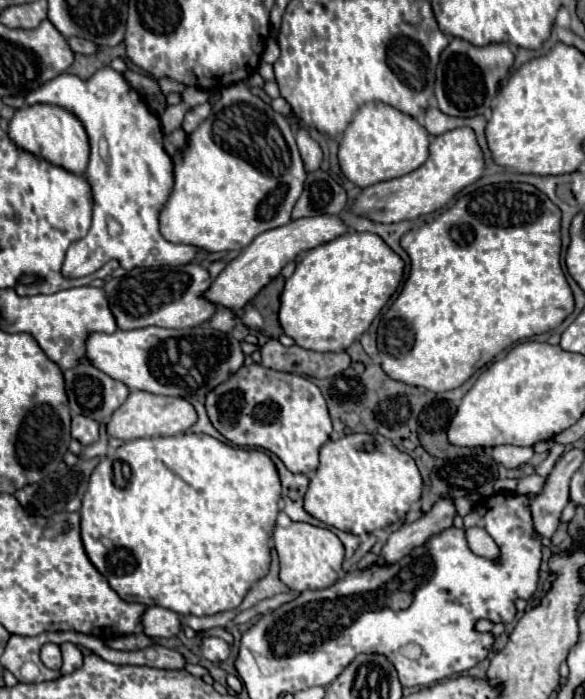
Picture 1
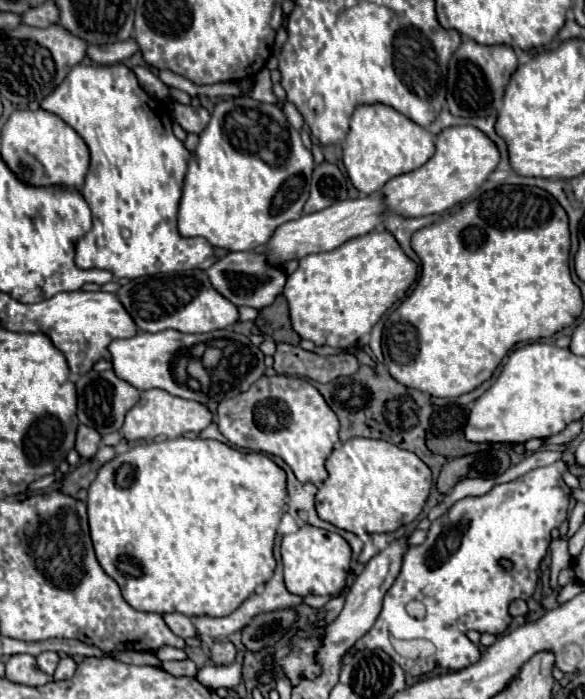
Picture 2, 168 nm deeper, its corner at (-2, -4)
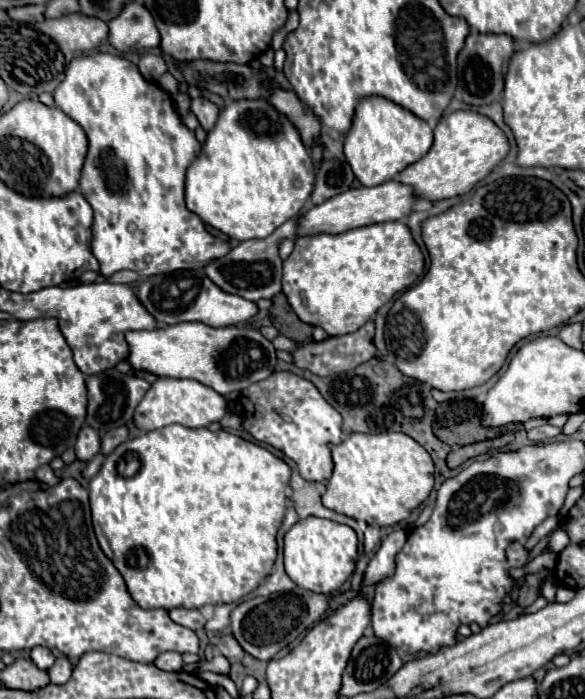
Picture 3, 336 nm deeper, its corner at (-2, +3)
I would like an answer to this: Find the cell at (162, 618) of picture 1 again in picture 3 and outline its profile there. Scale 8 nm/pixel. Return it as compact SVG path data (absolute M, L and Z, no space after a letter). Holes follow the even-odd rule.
M177 607L177 609L169 611L169 617L175 623L179 623L179 625L191 629L191 631L203 629L203 625L205 625L205 617L197 609L181 609L181 607Z

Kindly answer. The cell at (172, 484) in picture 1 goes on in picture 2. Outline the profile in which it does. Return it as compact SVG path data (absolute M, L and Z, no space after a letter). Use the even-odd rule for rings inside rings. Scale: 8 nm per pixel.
M175 438L175 440L163 440L153 442L145 446L135 446L125 454L117 454L111 462L107 462L97 478L93 480L93 486L89 486L87 496L87 512L89 512L89 528L91 528L91 540L95 546L97 560L101 568L119 584L121 594L129 606L143 612L181 612L185 616L227 616L243 600L253 594L253 590L259 584L265 584L275 570L275 558L273 558L273 542L277 534L279 520L283 516L285 508L285 472L279 468L273 460L269 460L265 454L259 452L241 452L235 450L219 440L203 440L203 438Z

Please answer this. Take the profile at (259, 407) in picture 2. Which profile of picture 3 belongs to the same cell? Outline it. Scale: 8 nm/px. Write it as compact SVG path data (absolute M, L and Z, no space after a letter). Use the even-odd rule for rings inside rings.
M275 371L271 377L253 383L239 395L243 407L243 429L257 441L273 445L297 463L297 469L307 481L327 481L333 471L331 445L341 443L341 415L331 407L317 387L291 373Z

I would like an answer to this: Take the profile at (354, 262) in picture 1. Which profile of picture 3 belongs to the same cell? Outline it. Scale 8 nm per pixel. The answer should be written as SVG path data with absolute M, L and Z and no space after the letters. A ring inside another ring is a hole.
M387 221L345 231L341 235L315 235L297 237L291 257L283 263L283 293L291 309L303 323L325 329L331 337L347 335L363 327L379 307L391 301L399 291L411 287L423 273L423 253L411 237L409 227L403 221Z

